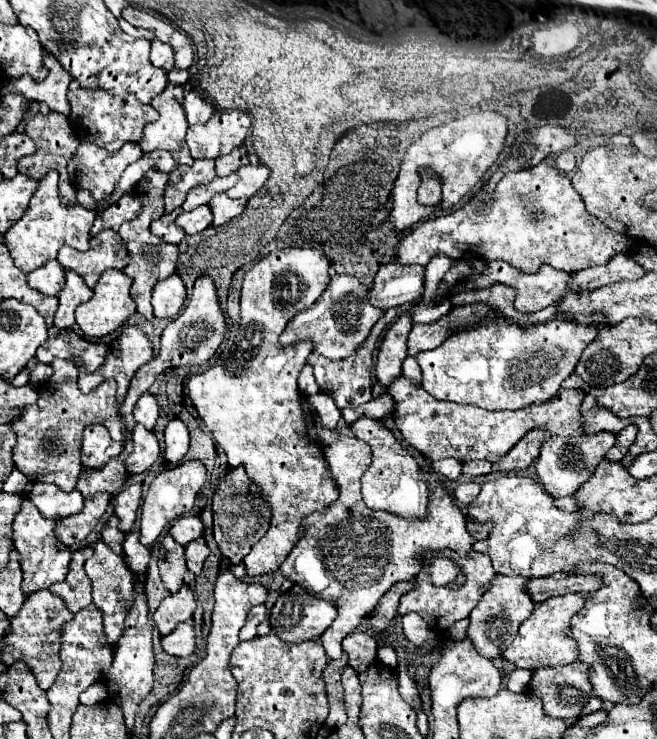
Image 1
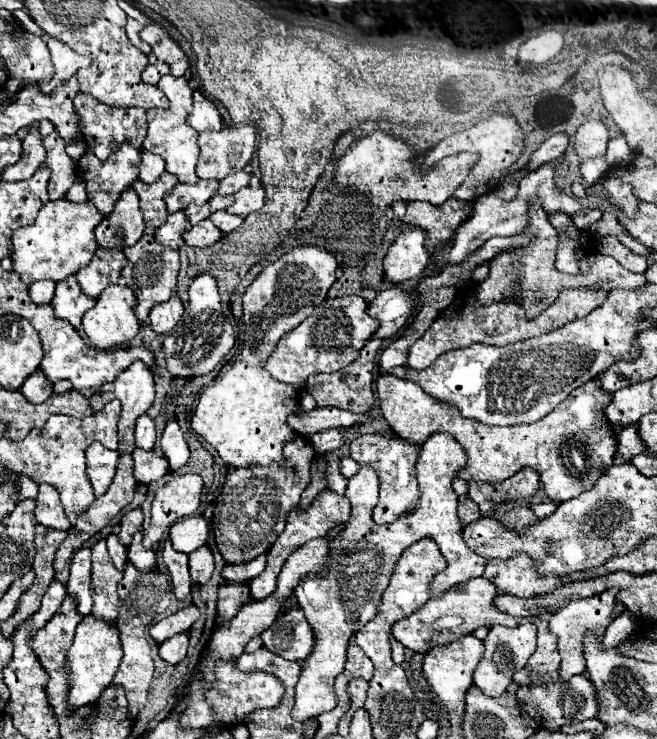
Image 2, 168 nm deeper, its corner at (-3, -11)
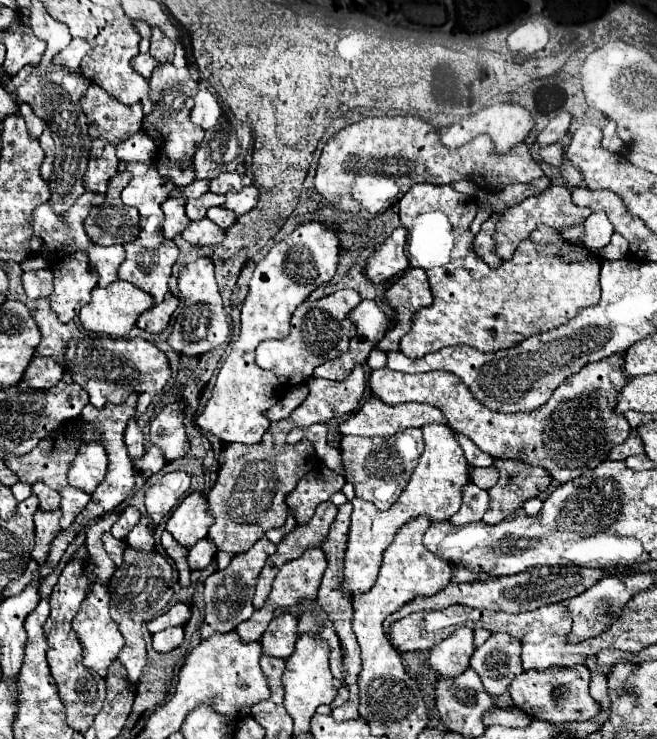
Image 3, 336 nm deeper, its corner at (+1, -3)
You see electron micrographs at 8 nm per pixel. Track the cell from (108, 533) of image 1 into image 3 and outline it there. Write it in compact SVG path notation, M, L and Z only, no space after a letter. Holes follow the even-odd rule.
M103 533L103 547L105 547L107 555L113 559L113 563L119 567L123 563L123 551L125 551L127 543L115 539L111 533Z

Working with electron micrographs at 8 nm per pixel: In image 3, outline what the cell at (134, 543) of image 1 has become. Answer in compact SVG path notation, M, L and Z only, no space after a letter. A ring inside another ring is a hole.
M139 521L127 535L127 545L133 549L143 549L143 551L153 551L155 541L153 541L153 531L147 525L147 521Z

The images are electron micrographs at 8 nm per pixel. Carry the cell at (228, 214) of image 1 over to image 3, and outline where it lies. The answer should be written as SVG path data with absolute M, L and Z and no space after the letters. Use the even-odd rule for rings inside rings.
M213 207L213 209L209 209L209 211L207 211L207 217L209 217L213 223L217 223L221 229L231 227L231 225L235 223L235 219L237 219L237 215L231 213L231 211L225 209L225 207Z

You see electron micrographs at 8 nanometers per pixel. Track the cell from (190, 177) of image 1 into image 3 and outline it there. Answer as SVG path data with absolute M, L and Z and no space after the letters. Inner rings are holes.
M195 179L191 185L187 185L187 187L181 187L179 189L179 193L177 195L181 195L181 197L201 197L203 193L207 193L209 191L209 181L201 181L201 179Z

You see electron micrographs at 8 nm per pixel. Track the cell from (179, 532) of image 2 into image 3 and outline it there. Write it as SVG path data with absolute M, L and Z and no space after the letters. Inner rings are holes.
M195 491L187 495L183 503L173 511L167 521L167 531L177 543L181 543L183 547L191 547L199 539L207 537L207 531L213 523L215 519L207 511L207 499L201 497L199 491Z

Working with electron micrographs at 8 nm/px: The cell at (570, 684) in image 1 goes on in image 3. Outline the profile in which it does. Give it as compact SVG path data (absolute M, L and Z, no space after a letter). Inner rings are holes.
M575 665L571 669L549 667L547 671L523 671L511 683L509 693L515 701L515 707L525 711L533 719L543 719L551 723L569 723L569 721L587 721L599 713L599 703L589 695L591 673L585 665Z

